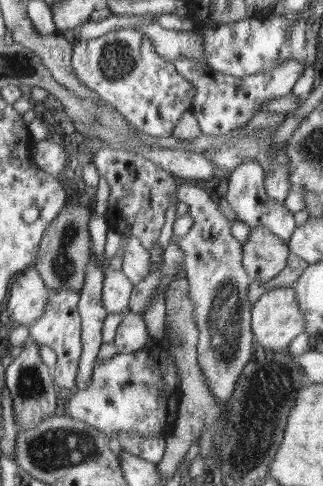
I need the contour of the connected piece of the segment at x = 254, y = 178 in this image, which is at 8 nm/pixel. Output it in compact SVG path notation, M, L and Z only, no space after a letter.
M246 157L243 163L236 165L235 170L231 172L228 191L224 198L228 200L228 204L236 213L237 218L250 226L251 230L256 227L266 227L288 245L293 232L296 230L294 213L266 194L264 176L263 166L257 160Z

